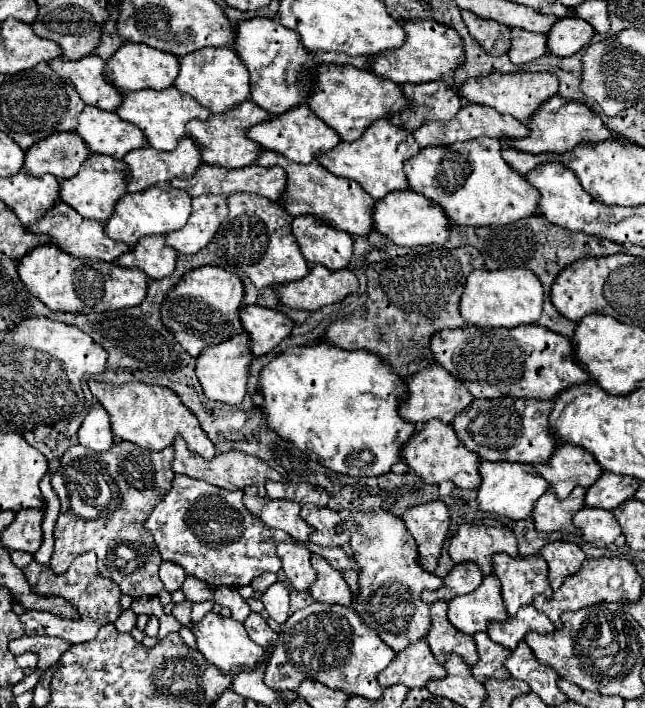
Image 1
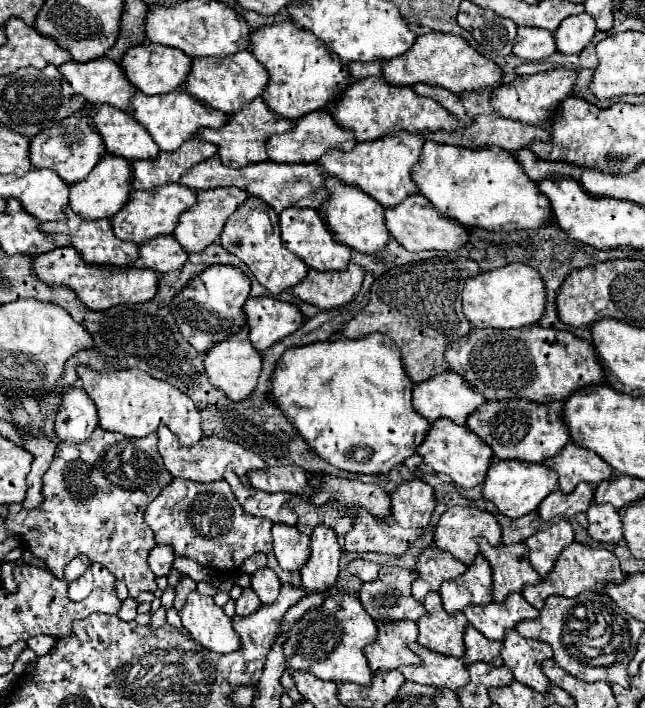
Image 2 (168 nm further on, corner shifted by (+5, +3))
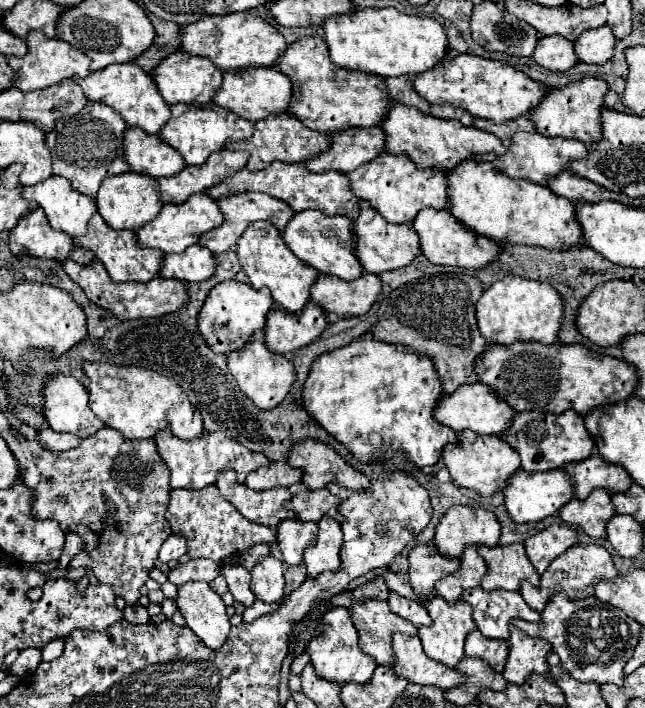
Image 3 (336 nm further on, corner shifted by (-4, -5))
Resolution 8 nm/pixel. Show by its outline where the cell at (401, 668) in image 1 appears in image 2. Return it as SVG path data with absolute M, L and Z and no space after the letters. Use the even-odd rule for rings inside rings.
M399 622L399 624L377 624L379 638L375 644L365 648L365 656L373 674L389 672L405 664L419 664L419 656L409 648L411 642L417 642L417 624Z

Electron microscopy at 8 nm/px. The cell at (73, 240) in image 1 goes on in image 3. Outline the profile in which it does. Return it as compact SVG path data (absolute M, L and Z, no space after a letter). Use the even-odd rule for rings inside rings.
M100 214L92 216L86 236L74 238L74 244L80 248L86 248L86 250L92 250L98 256L98 260L106 266L106 270L114 282L128 282L128 280L148 282L158 276L158 272L162 268L160 264L164 260L164 252L156 252L152 248L142 248L136 240L136 232L116 232L114 228L108 228L108 224L102 220Z

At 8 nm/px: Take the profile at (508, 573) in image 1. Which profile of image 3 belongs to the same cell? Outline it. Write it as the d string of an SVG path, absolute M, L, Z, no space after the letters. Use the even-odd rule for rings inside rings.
M508 544L508 546L478 546L478 554L486 560L488 572L482 578L480 586L484 590L518 590L522 580L530 584L538 584L540 576L536 568L530 564L524 544Z

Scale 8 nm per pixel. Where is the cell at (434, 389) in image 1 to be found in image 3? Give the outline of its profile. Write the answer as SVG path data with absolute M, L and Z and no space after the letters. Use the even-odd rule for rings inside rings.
M468 384L464 388L458 388L456 394L444 396L434 410L436 420L440 420L444 426L452 428L458 434L464 430L474 430L480 434L496 434L496 436L500 436L512 424L514 414L516 412L508 406L508 402L500 400L496 392L492 392L492 388L486 384Z

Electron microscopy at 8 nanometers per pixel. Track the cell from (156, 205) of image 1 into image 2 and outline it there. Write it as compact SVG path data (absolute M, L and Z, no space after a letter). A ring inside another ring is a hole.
M163 184L159 188L149 188L149 190L133 190L127 204L111 218L113 232L119 240L135 242L135 244L145 244L151 238L173 234L179 214L193 206L197 200L195 192L191 188L185 188L181 184Z

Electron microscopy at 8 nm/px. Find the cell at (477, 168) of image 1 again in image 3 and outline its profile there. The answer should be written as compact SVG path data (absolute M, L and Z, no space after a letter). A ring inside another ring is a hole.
M474 160L460 164L456 172L446 172L446 176L450 182L450 190L448 190L450 212L474 232L488 236L498 244L528 244L546 250L568 250L580 244L582 226L576 220L574 204L570 200L564 200L562 196L556 196L550 188L540 184L528 184L528 180L508 180L506 176L500 176L500 172L496 172L490 162L476 164Z

